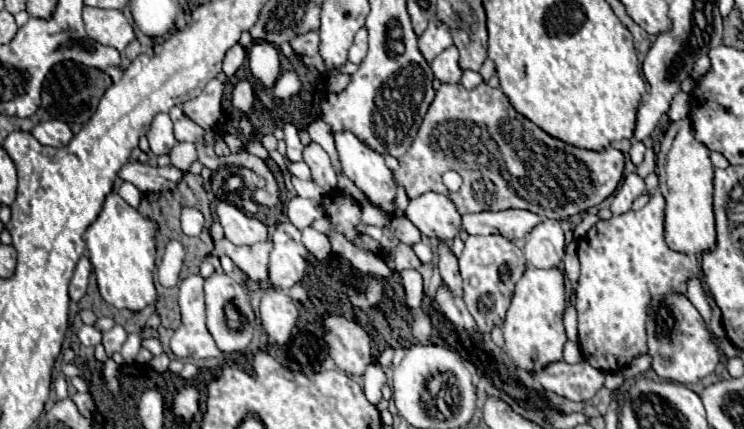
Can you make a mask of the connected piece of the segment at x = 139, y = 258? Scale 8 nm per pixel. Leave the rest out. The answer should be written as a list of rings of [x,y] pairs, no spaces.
[[[109,193],[105,205],[93,225],[83,233],[89,249],[101,297],[117,309],[139,311],[157,299],[153,285],[155,269],[155,225],[137,209],[127,205],[117,193]]]

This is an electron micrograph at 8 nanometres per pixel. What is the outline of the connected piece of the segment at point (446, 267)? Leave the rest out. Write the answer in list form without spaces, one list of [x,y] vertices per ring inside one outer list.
[[[443,241],[437,243],[437,255],[439,255],[439,271],[441,271],[441,279],[443,283],[449,285],[449,289],[455,295],[461,295],[461,275],[457,269],[457,257],[451,251],[451,247]]]

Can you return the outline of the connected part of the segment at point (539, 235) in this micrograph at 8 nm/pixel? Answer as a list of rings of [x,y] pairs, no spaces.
[[[557,219],[541,221],[525,239],[527,239],[525,257],[533,267],[551,269],[561,263],[565,243],[563,243],[563,229]]]

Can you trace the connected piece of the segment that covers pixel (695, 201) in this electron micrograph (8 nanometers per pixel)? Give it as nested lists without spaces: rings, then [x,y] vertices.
[[[689,119],[675,121],[667,127],[657,153],[659,191],[665,197],[665,243],[679,253],[697,255],[715,249],[713,217],[713,165],[709,149],[695,141]]]

